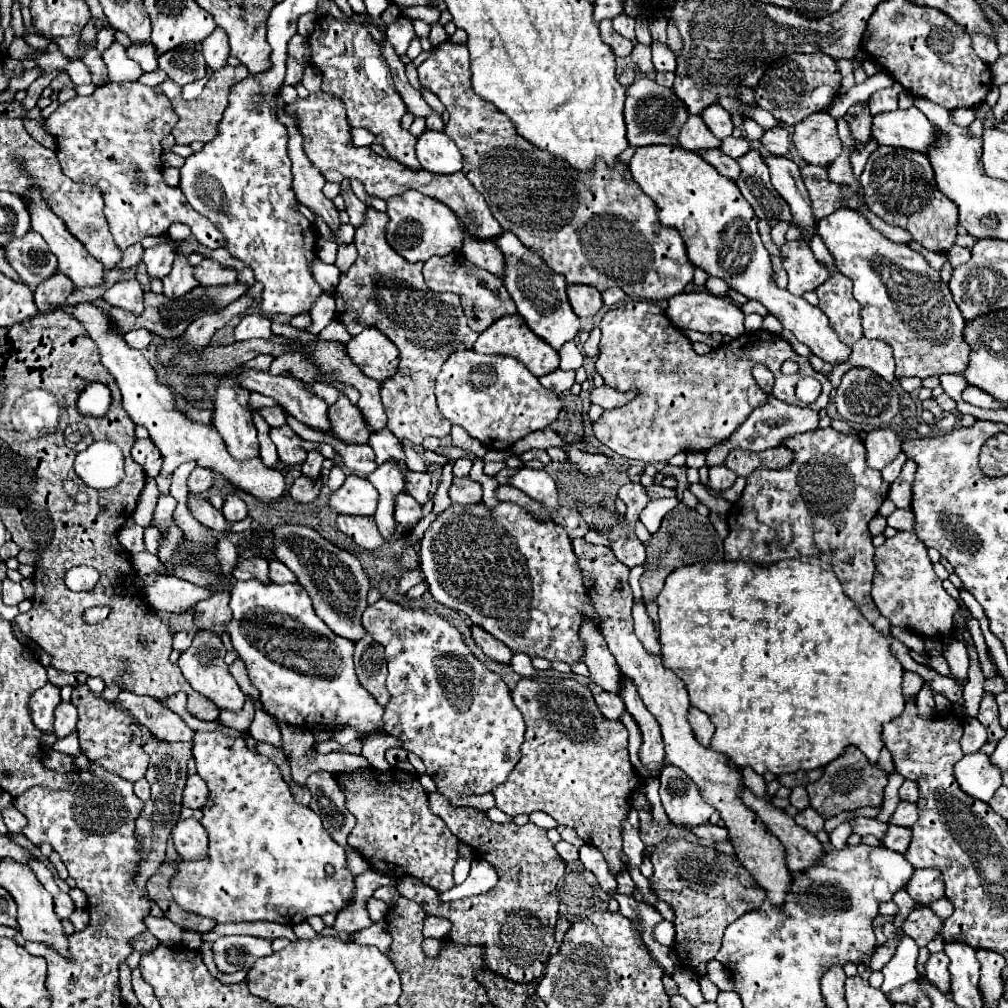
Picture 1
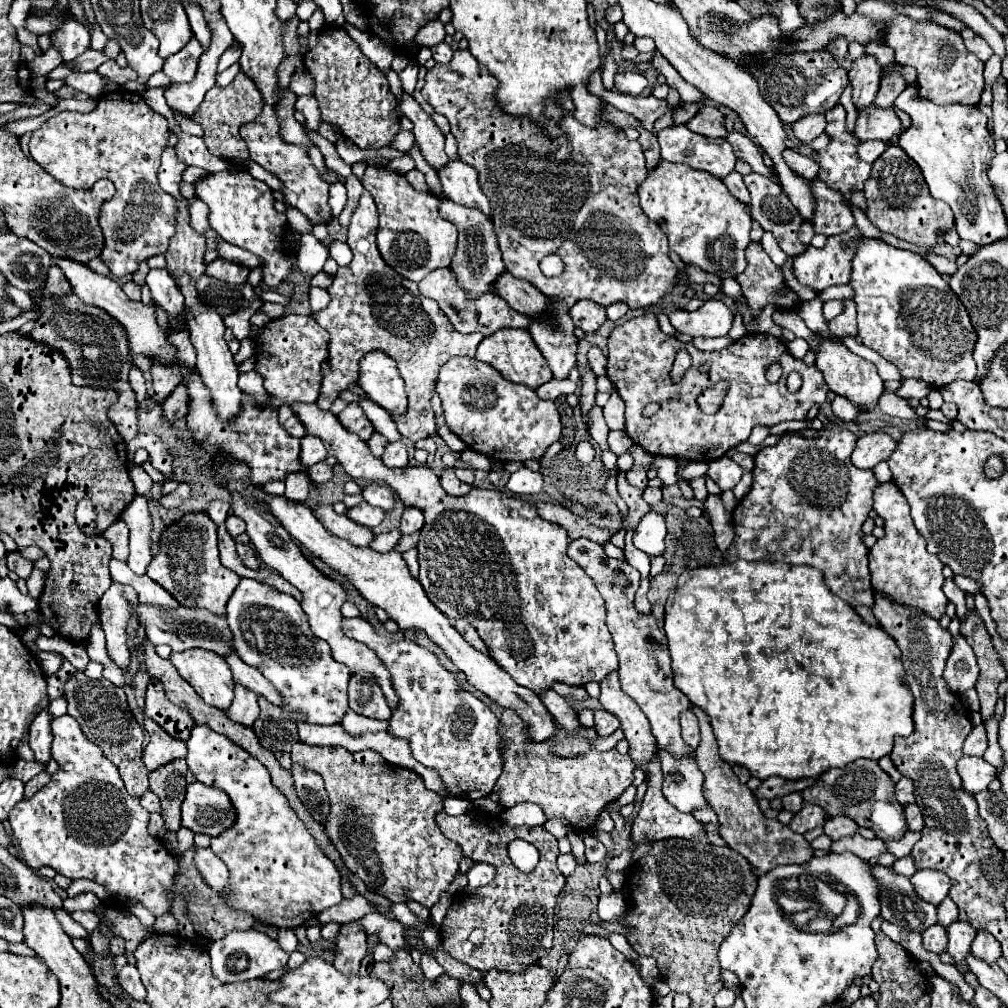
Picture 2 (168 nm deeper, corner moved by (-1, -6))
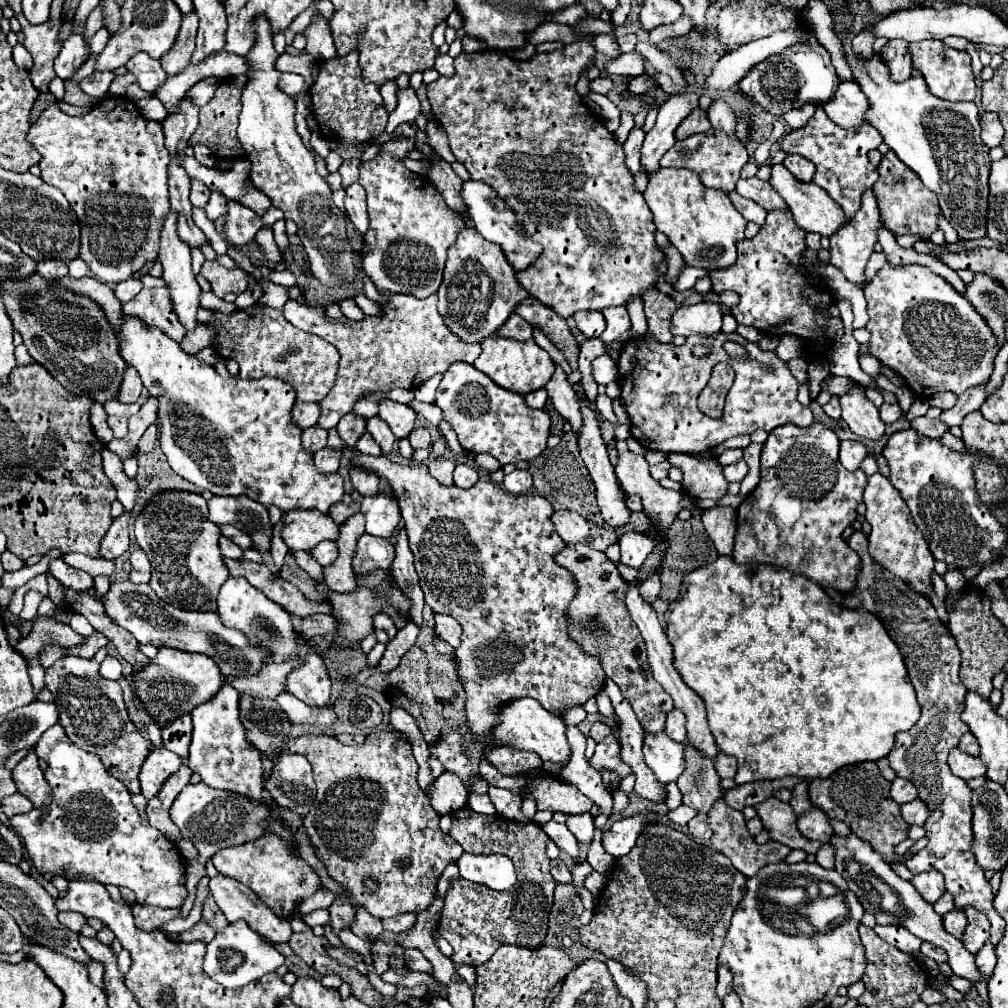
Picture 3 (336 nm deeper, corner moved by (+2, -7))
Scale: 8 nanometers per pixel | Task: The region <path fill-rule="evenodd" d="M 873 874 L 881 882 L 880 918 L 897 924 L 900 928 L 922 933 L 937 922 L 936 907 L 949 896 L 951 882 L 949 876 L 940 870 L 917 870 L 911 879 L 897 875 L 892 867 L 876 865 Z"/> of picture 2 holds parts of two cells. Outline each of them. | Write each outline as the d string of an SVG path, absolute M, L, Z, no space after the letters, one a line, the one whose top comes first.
M881 865L873 868L873 874L881 882L880 918L919 933L937 922L936 906L915 893L909 878Z
M917 870L910 881L915 893L933 906L939 906L944 898L949 896L950 878L940 870Z

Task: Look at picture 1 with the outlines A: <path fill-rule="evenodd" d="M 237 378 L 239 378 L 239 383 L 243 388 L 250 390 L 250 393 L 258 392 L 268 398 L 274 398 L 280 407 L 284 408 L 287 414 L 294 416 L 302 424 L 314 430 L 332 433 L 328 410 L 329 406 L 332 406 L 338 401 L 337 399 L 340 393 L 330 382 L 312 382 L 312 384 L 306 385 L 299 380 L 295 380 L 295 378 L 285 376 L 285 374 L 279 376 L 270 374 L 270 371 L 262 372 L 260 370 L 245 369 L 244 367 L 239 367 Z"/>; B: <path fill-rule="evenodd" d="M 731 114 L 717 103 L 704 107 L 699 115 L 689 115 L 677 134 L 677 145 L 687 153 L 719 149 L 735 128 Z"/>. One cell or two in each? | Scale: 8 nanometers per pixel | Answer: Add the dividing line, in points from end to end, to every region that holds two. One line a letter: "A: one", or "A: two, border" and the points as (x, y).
A: two, border (307, 386), (318, 395), (329, 405)
B: two, border (699, 115), (703, 123), (717, 137), (723, 140)

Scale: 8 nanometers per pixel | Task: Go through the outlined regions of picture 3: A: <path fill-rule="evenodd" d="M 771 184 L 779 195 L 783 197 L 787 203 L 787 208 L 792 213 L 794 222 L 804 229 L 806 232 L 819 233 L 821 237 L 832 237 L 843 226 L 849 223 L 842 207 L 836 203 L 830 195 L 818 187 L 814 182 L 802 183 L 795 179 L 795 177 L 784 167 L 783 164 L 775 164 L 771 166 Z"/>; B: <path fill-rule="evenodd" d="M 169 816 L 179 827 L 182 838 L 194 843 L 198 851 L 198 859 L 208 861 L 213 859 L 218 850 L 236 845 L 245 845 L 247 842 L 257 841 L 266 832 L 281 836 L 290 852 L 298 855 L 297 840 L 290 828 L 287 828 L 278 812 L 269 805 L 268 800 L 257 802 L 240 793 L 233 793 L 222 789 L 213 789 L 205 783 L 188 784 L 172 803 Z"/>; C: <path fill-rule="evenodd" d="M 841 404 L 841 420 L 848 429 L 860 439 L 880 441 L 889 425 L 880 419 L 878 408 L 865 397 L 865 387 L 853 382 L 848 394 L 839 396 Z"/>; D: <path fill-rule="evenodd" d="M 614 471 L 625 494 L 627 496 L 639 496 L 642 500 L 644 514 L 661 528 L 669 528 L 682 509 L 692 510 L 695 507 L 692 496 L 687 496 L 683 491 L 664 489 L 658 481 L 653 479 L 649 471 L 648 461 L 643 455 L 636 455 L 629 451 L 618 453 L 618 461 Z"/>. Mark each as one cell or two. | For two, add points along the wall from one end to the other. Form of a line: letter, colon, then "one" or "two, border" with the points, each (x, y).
A: one
B: one
C: one
D: one

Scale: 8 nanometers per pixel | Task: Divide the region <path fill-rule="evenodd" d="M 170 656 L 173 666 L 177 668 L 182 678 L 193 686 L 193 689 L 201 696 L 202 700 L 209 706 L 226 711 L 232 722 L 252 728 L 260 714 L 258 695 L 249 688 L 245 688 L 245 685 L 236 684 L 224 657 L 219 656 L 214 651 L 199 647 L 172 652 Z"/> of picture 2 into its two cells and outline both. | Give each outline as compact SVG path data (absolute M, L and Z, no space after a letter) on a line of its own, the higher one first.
M199 647L172 652L170 661L209 706L223 711L233 704L236 682L224 657Z
M236 684L233 704L230 704L226 714L232 722L252 728L260 714L258 695L249 688L245 688L245 685Z

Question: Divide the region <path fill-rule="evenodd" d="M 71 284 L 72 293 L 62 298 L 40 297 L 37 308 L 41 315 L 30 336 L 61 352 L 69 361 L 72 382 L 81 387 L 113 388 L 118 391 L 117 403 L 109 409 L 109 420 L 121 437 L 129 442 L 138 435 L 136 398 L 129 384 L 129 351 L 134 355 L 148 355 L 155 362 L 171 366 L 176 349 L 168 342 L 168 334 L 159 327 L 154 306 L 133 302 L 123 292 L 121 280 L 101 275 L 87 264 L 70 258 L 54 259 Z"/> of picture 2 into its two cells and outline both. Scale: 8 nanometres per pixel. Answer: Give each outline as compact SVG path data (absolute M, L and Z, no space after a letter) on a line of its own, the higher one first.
M62 257L54 259L54 263L69 280L72 293L83 300L85 304L101 308L101 310L109 313L114 320L117 320L118 324L121 324L121 327L125 328L131 353L134 355L146 354L152 357L155 362L163 363L166 366L171 366L175 362L176 349L168 342L168 334L165 334L163 329L159 327L154 306L145 306L141 302L129 300L123 292L121 280L117 280L111 275L102 276L85 263Z
M74 293L62 298L40 297L37 300L37 308L41 315L37 318L30 336L37 342L51 345L65 356L69 361L74 385L113 388L118 391L117 403L109 409L109 420L112 420L126 442L133 440L135 435L138 435L138 425L135 392L128 379L130 348L125 328L109 313L85 304Z

